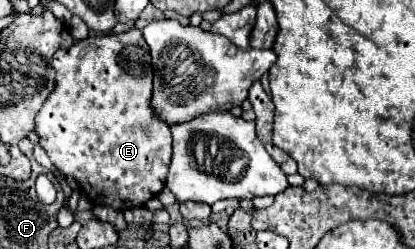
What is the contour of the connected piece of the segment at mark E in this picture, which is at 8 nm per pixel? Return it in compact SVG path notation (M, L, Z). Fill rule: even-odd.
M129 29L119 35L97 35L75 41L67 51L59 49L53 55L57 83L47 103L35 117L35 133L53 165L65 175L73 175L95 205L109 205L117 211L145 205L165 187L167 167L171 163L171 131L159 121L149 107L151 99L151 55L139 29Z

